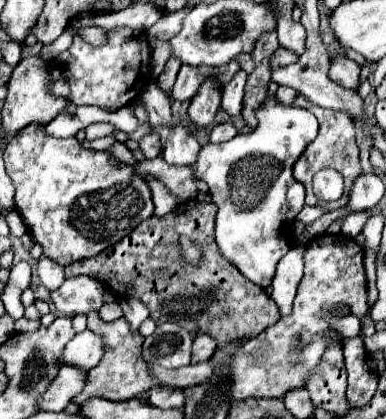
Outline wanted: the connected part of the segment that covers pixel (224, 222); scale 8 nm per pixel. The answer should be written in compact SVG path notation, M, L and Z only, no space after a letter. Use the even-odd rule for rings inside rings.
M269 85L269 97L257 109L259 125L253 133L237 135L235 139L219 145L205 145L199 153L197 163L193 165L197 177L209 185L213 203L219 207L217 221L215 221L215 241L223 257L227 257L251 283L267 289L275 275L275 267L279 259L291 249L291 229L293 221L303 209L305 189L301 183L293 179L293 163L303 153L303 149L317 137L317 119L311 111L301 107L287 107L275 101L277 85Z

